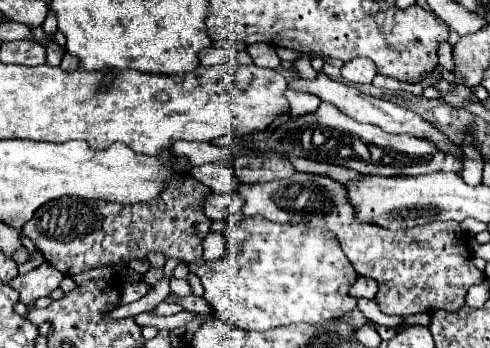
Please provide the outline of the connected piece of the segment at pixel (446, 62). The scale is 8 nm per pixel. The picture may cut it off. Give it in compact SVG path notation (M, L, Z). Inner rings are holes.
M442 41L440 47L438 47L438 59L440 59L440 65L448 71L452 71L452 47L448 41Z

